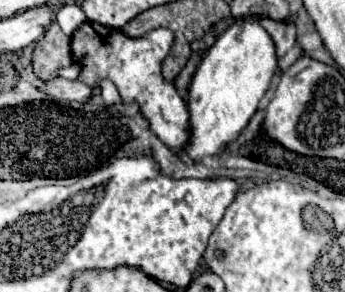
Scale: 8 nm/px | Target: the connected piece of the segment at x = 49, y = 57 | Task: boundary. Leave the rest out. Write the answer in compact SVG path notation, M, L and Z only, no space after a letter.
M54 21L42 41L36 43L32 65L38 69L62 69L70 67L74 63L72 53L70 53L70 39L62 35L62 29Z

